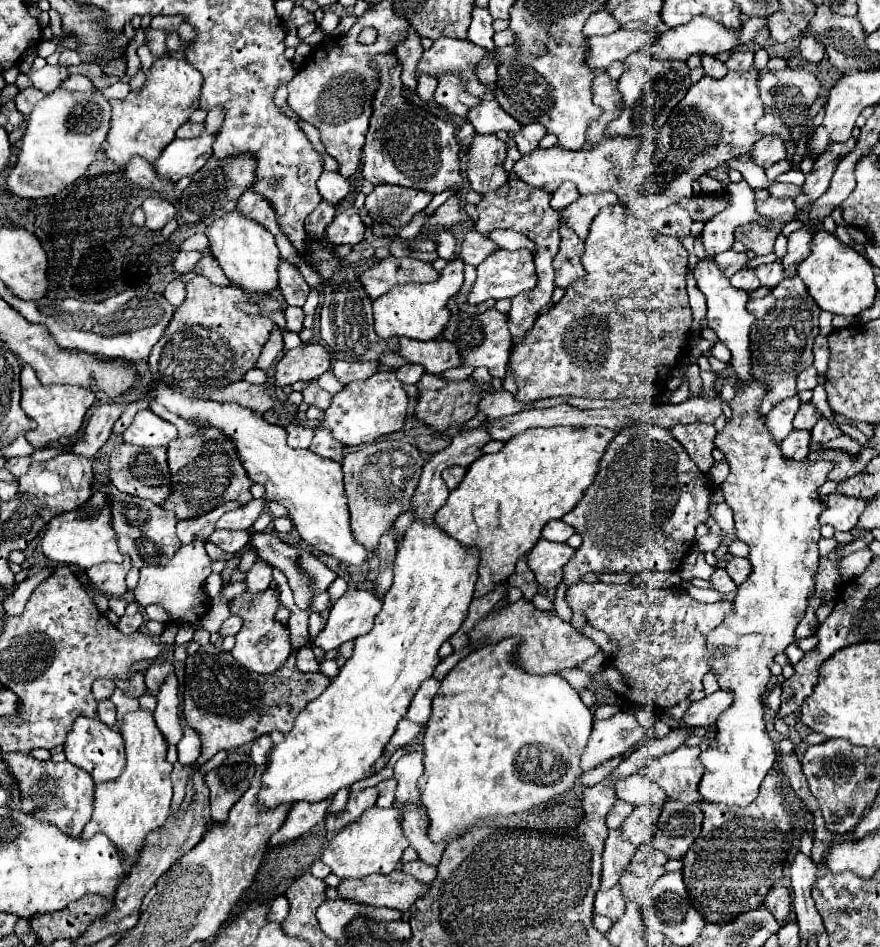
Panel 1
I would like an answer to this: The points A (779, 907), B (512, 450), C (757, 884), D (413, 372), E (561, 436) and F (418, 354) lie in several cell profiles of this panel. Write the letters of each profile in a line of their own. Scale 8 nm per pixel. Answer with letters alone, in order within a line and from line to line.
A
B E
C
D
F

